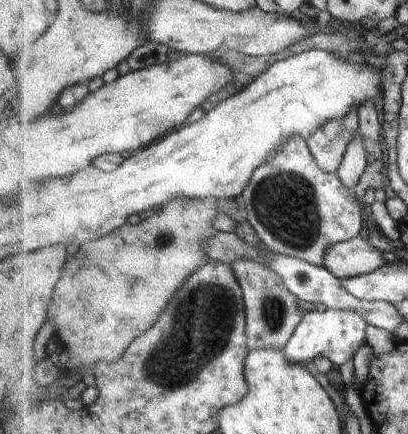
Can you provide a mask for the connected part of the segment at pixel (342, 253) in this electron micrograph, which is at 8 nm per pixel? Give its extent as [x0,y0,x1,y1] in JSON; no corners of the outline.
[324,236,385,280]

